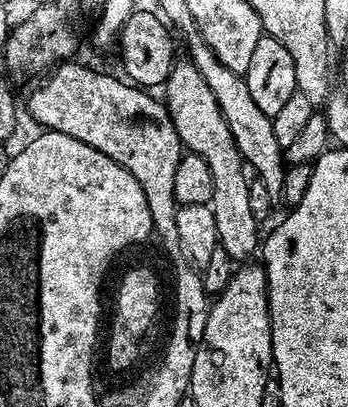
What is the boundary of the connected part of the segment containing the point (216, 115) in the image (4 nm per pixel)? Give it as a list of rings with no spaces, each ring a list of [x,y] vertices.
[[[189,59],[175,60],[166,80],[164,92],[166,92],[164,104],[176,127],[176,135],[180,135],[183,146],[189,152],[200,155],[200,159],[208,163],[208,171],[212,171],[212,199],[209,206],[212,215],[216,215],[219,246],[226,250],[234,263],[242,263],[253,258],[250,256],[253,253],[255,256],[260,245],[260,233],[258,237],[260,223],[256,215],[252,215],[248,204],[250,181],[247,170],[236,147],[236,139],[232,139],[232,131],[228,131],[228,123],[216,103],[216,97],[209,90],[208,83],[204,83],[204,75],[196,71],[196,67]]]

